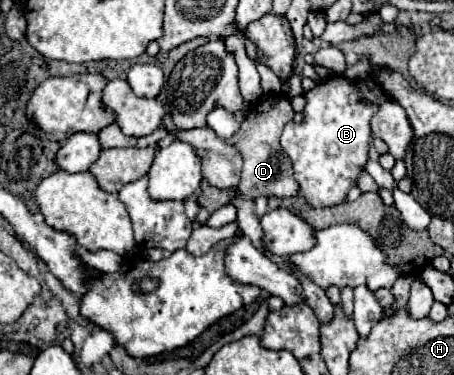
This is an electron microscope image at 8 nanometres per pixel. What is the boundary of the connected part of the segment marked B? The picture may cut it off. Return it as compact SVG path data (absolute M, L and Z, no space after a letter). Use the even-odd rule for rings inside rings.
M329 76L323 82L317 82L305 94L303 120L299 124L287 124L281 134L281 148L293 164L293 178L299 184L299 194L305 198L307 206L325 208L339 206L347 200L347 192L357 186L357 178L365 170L369 160L369 140L371 140L371 118L379 110L379 104L367 102L357 84L347 76Z

